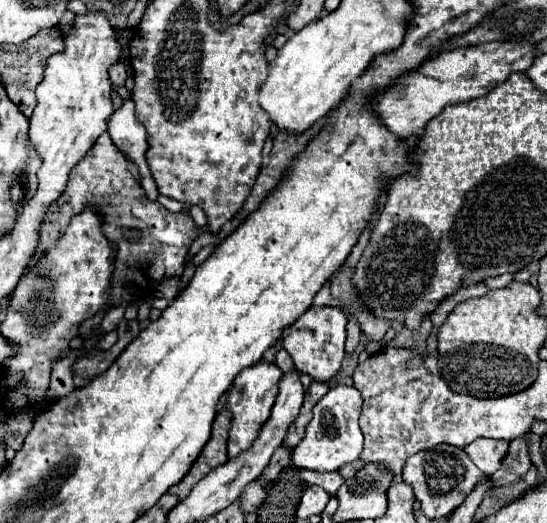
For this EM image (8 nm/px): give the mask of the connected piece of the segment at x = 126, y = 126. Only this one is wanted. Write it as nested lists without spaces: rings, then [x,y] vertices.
[[[125,100],[123,106],[109,116],[107,124],[109,124],[107,132],[113,140],[113,144],[137,166],[139,182],[145,188],[147,198],[157,200],[159,192],[157,192],[157,186],[153,182],[153,176],[151,176],[151,170],[147,164],[149,140],[147,140],[147,132],[143,128],[143,124],[135,116],[133,100]]]

